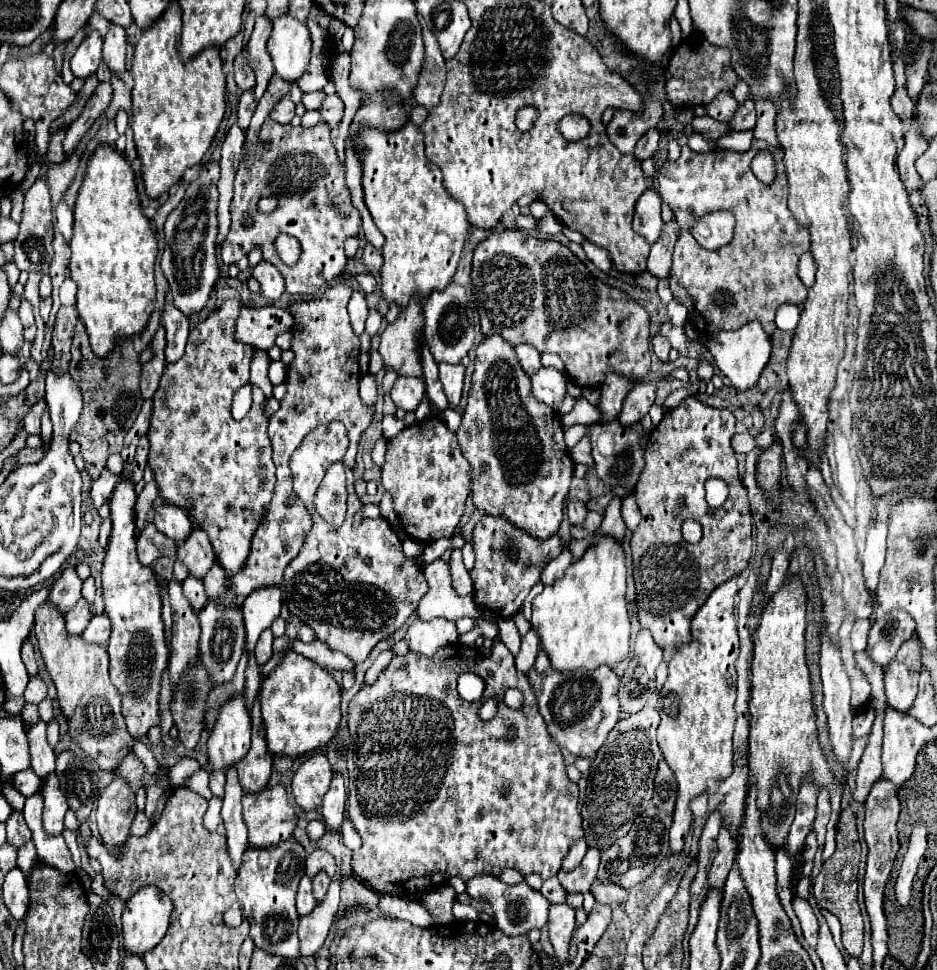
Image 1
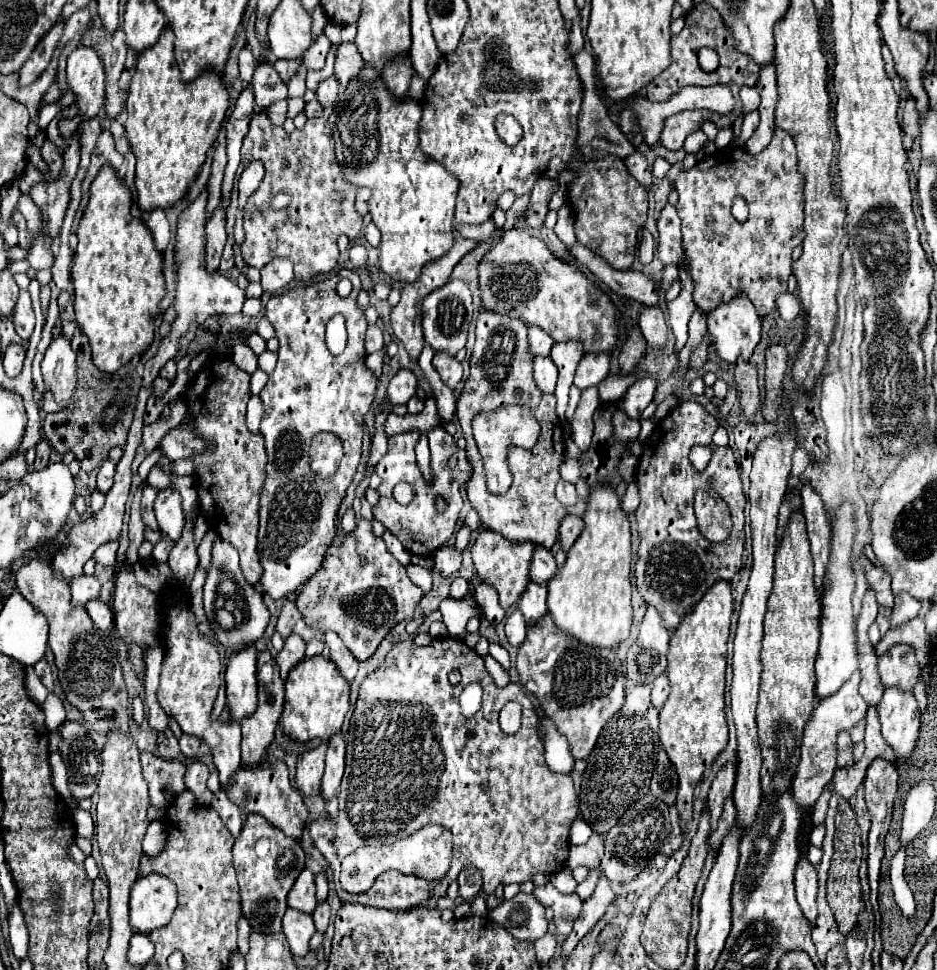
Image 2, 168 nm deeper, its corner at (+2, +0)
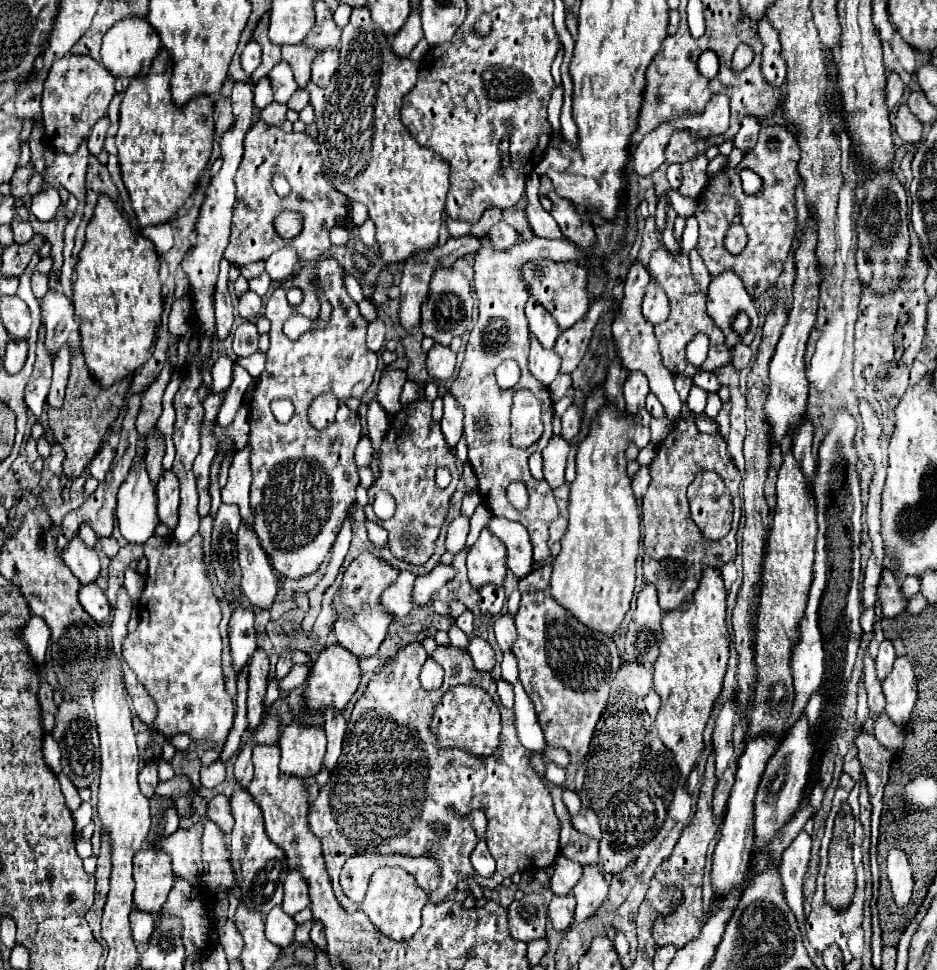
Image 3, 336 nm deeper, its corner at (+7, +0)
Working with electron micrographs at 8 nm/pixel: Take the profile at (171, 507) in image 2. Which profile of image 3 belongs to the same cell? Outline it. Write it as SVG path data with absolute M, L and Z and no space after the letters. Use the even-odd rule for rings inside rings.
M164 471L158 481L158 517L160 523L174 529L178 523L178 505L180 505L180 489L176 481L176 473Z

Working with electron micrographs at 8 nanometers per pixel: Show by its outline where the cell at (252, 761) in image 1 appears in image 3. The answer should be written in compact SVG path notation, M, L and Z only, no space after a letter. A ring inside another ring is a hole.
M256 649L248 677L248 729L256 729L264 717L264 695L268 687L270 659L264 649Z

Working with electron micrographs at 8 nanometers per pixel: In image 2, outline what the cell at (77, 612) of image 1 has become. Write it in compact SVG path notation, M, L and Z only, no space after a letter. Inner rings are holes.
M79 575L77 579L71 581L71 601L73 607L83 607L89 601L99 597L99 581L97 577L87 577L87 575Z

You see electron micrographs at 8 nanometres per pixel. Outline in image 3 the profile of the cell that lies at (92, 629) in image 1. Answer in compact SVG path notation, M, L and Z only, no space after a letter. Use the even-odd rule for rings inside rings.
M92 583L92 585L82 585L78 591L78 601L82 605L82 609L86 609L86 613L98 621L98 623L106 623L110 619L110 605L108 599L104 595L104 591Z

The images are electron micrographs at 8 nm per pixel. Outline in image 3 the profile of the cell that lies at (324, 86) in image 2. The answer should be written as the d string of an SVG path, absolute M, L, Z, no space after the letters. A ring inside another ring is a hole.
M328 47L318 51L316 61L312 63L312 83L326 87L336 69L338 69L338 47Z

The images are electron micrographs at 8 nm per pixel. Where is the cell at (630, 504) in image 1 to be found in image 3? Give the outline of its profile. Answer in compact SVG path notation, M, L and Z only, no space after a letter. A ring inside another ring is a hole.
M640 467L640 471L634 475L634 479L632 479L632 485L634 485L634 495L636 495L636 499L642 499L642 495L644 495L644 491L648 489L648 485L650 485L650 469L648 467Z

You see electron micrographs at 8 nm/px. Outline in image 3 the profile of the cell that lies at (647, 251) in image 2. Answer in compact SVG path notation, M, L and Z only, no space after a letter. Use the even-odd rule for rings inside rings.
M634 263L628 271L628 279L626 279L626 287L624 287L624 299L620 303L620 313L616 315L614 323L612 323L612 337L614 337L614 343L616 343L616 351L624 363L624 367L628 367L630 371L642 371L648 381L650 381L650 391L660 399L660 403L664 405L664 413L670 421L676 421L680 419L680 407L682 407L682 401L674 389L674 375L664 369L662 365L662 357L660 357L660 351L658 351L658 339L654 335L654 327L648 325L648 321L644 321L642 317L642 297L644 297L644 287L648 285L648 271L642 263Z

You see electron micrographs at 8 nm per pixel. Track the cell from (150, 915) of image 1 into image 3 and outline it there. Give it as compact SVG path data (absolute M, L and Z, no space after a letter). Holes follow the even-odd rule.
M142 849L134 857L134 905L140 911L156 915L172 889L172 857L162 849Z

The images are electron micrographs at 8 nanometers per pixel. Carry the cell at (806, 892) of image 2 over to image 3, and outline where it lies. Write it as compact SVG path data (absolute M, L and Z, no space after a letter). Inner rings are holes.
M802 831L792 845L784 851L780 861L780 881L784 889L784 897L788 901L788 907L796 915L798 921L804 921L804 909L802 909L802 879L808 869L810 859L810 835Z

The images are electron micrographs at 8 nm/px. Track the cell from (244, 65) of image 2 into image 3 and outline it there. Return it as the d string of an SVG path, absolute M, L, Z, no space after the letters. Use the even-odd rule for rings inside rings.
M252 39L252 41L244 47L244 51L242 51L242 69L246 71L246 75L252 75L254 69L260 65L260 61L262 61L262 49L260 49L260 45Z

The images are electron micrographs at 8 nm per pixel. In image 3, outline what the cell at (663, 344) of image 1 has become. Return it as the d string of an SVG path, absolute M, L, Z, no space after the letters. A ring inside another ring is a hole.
M650 277L650 283L646 287L646 295L642 301L642 313L644 313L646 321L650 321L652 325L658 325L668 317L668 311L670 311L670 307L668 307L668 297L666 297L664 289L660 289L656 285L656 281L652 281L652 277Z

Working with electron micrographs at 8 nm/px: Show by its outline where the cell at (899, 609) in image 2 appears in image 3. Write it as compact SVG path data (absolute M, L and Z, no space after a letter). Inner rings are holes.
M902 577L902 591L906 597L912 597L920 591L920 577Z

